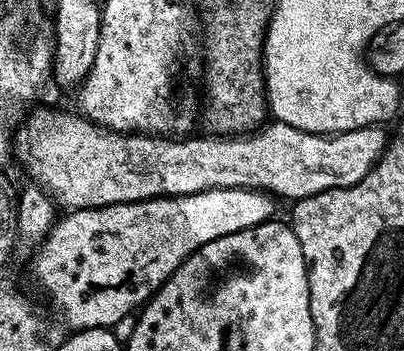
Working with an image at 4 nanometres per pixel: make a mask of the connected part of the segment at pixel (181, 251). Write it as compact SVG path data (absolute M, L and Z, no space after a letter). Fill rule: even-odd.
M238 186L202 190L176 198L144 198L141 202L75 208L64 213L67 215L64 218L62 215L43 241L38 243L36 250L39 251L31 262L31 270L35 273L40 288L47 293L48 300L55 305L54 313L63 314L59 316L72 331L98 326L115 328L122 318L130 319L133 312L138 311L155 291L160 290L171 273L194 250L199 250L221 236L229 236L233 232L272 221L276 217L275 204L276 199L262 190L244 190Z

